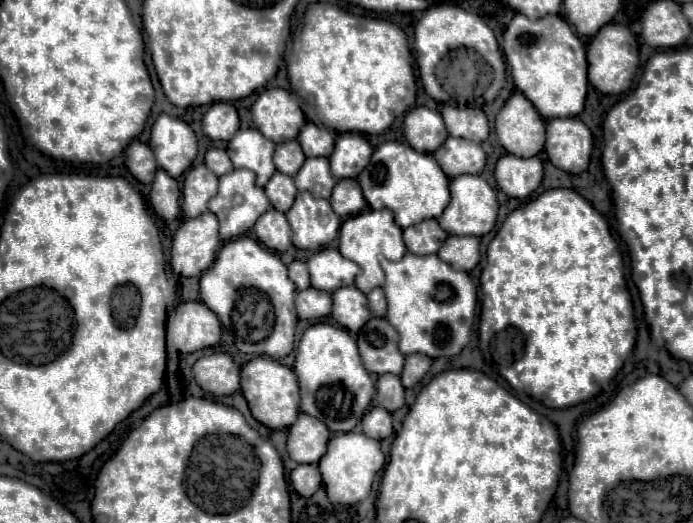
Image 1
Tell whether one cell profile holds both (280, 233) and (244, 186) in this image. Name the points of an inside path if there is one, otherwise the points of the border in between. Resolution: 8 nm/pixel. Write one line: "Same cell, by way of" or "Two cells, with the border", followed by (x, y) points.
Two cells, with the border (252, 232), (254, 225), (257, 223), (257, 220), (263, 214), (265, 214), (265, 212), (268, 212), (270, 210), (270, 207), (272, 207)

